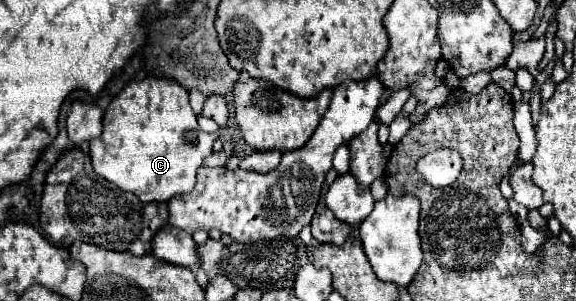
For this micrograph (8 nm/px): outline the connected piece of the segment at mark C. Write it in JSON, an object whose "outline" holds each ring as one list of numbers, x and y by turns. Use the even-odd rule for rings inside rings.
{"outline":[[147,76,143,80,131,80,123,90,111,100,103,116,103,134,89,142,89,156,93,168,99,176,107,178,121,190,129,190,141,198,141,202,167,202,177,194,185,194,195,186,197,168,203,164,203,158,211,154,217,134,199,130,197,114,189,104,187,90,171,78]]}

